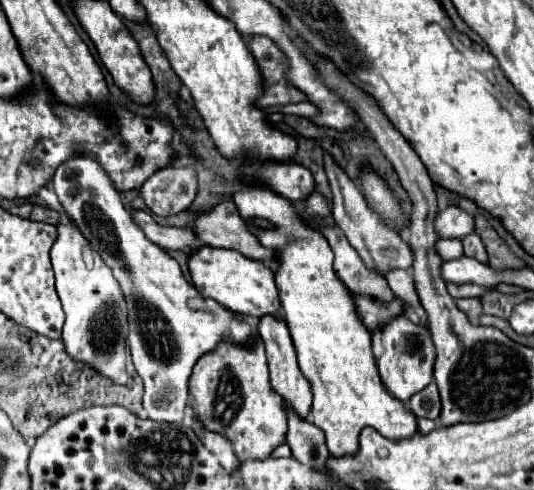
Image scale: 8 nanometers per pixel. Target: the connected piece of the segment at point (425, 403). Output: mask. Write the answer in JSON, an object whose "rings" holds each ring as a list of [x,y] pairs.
{"rings":[[[431,383],[423,391],[415,393],[409,399],[409,407],[411,407],[415,417],[427,417],[427,419],[437,421],[439,419],[439,411],[441,411],[441,401],[439,401],[437,385]]]}

